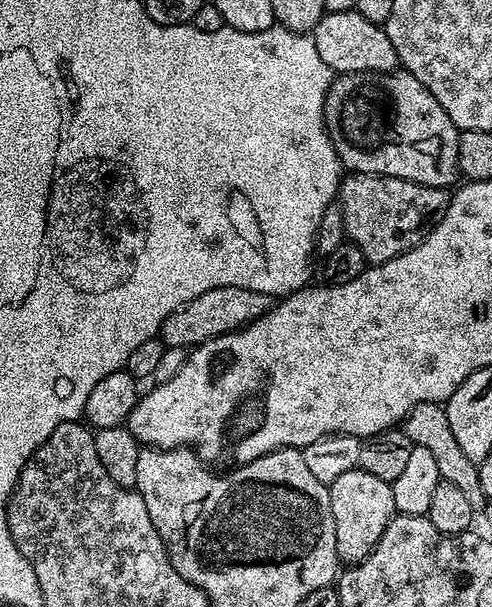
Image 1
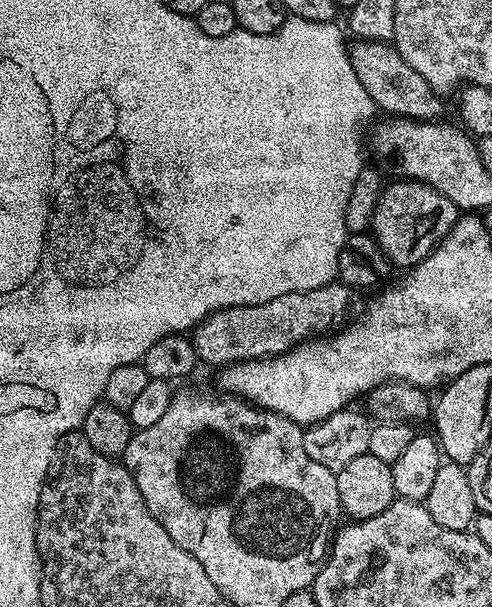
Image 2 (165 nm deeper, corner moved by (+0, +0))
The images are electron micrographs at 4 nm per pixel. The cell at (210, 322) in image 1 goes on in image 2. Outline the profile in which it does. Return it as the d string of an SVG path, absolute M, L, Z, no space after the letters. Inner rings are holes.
M333 282L314 290L282 294L282 298L270 298L270 302L265 304L218 310L191 329L190 339L197 361L201 365L227 366L289 352L299 344L339 329L349 319L348 307L352 304L352 296L345 284Z

